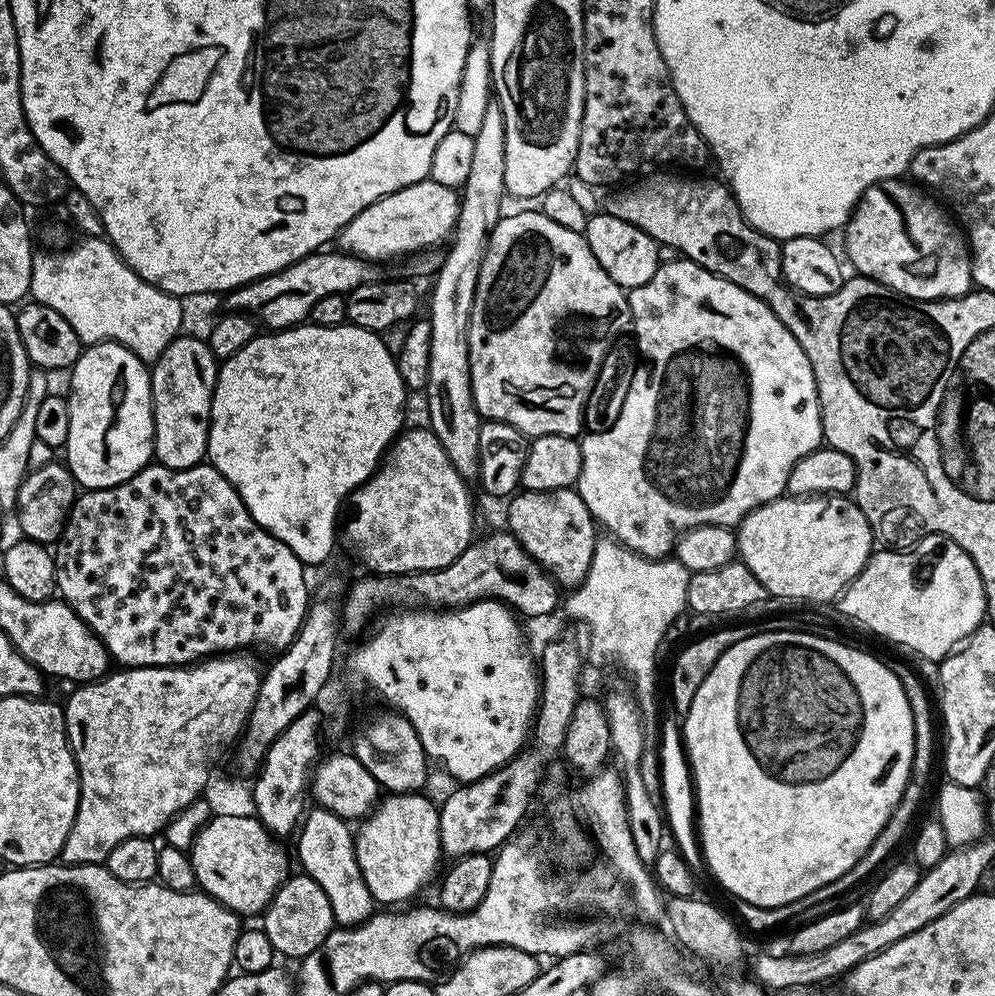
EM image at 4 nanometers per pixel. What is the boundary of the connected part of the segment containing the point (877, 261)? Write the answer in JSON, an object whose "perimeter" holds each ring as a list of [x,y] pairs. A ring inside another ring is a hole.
{"perimeter":[[[900,178],[883,180],[866,189],[842,229],[843,255],[846,260],[848,255],[849,262],[856,267],[854,269],[859,275],[868,276],[875,283],[885,284],[890,290],[909,296],[912,300],[946,300],[953,296],[967,296],[973,291],[974,281],[972,257],[965,233],[927,191],[921,190],[915,183],[904,182]]]}

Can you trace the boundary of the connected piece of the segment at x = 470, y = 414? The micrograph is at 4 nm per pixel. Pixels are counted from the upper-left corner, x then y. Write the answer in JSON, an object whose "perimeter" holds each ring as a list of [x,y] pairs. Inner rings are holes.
{"perimeter":[[[493,98],[486,106],[482,127],[474,136],[474,158],[460,196],[460,213],[447,245],[448,253],[443,253],[440,268],[431,281],[432,301],[426,312],[430,322],[430,378],[426,389],[430,427],[438,442],[442,442],[442,450],[446,450],[450,462],[454,462],[454,470],[458,470],[466,482],[475,481],[480,474],[478,434],[482,423],[480,411],[472,397],[468,345],[470,314],[490,234],[502,219],[500,199],[506,196],[505,178],[506,122],[500,101]]]}

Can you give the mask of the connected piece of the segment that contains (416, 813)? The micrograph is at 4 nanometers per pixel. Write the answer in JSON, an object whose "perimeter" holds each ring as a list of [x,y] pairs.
{"perimeter":[[[402,792],[385,795],[359,828],[354,836],[356,861],[377,905],[403,905],[400,904],[403,900],[418,895],[420,887],[431,882],[432,871],[442,860],[440,814],[437,805],[432,805],[424,794]]]}

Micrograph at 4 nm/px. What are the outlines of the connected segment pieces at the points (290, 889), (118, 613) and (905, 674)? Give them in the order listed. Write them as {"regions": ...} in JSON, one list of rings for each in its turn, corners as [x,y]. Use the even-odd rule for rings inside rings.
{"regions":[[[[303,874],[289,875],[262,913],[262,927],[270,946],[281,956],[309,956],[334,930],[330,898],[314,878]]],[[[155,462],[149,463],[148,467],[143,468],[138,474],[134,474],[126,482],[122,482],[113,488],[94,488],[85,491],[83,494],[77,495],[76,503],[72,506],[72,512],[68,515],[68,520],[64,523],[64,532],[59,540],[54,545],[54,559],[56,562],[56,592],[59,599],[63,600],[65,604],[69,604],[76,613],[78,618],[82,618],[82,622],[86,622],[86,626],[97,638],[104,643],[109,657],[113,661],[116,660],[117,665],[124,668],[138,668],[138,667],[170,667],[175,666],[191,666],[205,658],[213,656],[223,656],[225,654],[236,654],[241,650],[256,650],[252,648],[269,648],[272,654],[279,654],[285,648],[290,647],[294,642],[294,638],[298,634],[298,630],[304,624],[304,615],[308,613],[308,606],[310,603],[310,592],[308,596],[308,584],[304,581],[304,572],[306,572],[306,565],[298,559],[297,556],[290,550],[290,546],[286,546],[278,538],[274,538],[268,533],[265,528],[258,526],[258,522],[254,522],[254,518],[250,518],[250,514],[246,510],[246,506],[242,502],[242,498],[234,490],[234,486],[227,478],[222,475],[217,468],[213,468],[211,463],[201,462],[193,466],[193,468],[183,468],[182,470],[174,470],[167,468],[164,464],[157,464]]],[[[891,661],[890,664],[893,674],[898,678],[898,682],[902,682],[902,690],[906,690],[906,698],[910,702],[910,714],[914,718],[914,754],[912,755],[912,775],[908,778],[908,785],[904,787],[902,798],[897,802],[896,808],[892,811],[892,816],[886,822],[886,826],[878,834],[878,838],[874,838],[874,842],[866,850],[866,854],[862,854],[862,858],[858,858],[858,862],[854,862],[854,866],[850,866],[850,870],[846,874],[842,874],[842,878],[834,878],[834,882],[826,882],[826,886],[818,886],[818,890],[810,890],[810,894],[806,894],[802,898],[798,898],[794,902],[786,902],[782,906],[774,906],[773,908],[759,908],[754,906],[754,902],[746,902],[745,900],[733,899],[731,901],[732,908],[730,912],[733,917],[745,929],[749,928],[752,932],[780,932],[791,934],[796,929],[806,926],[810,922],[818,922],[818,918],[826,918],[830,914],[839,912],[845,904],[849,903],[852,891],[895,850],[900,844],[900,839],[909,832],[913,827],[912,819],[916,816],[916,811],[920,808],[920,803],[924,800],[924,787],[928,784],[928,775],[932,772],[932,759],[938,756],[938,740],[936,744],[936,732],[932,729],[932,712],[934,716],[934,704],[928,701],[928,692],[924,689],[922,681],[916,677],[916,672],[912,668],[907,668],[902,661]]]]}

